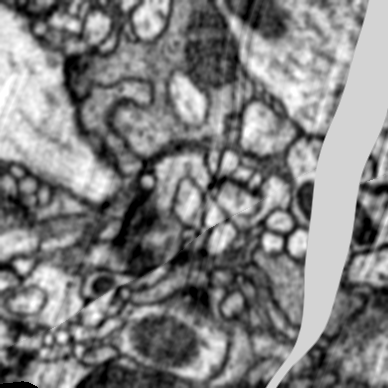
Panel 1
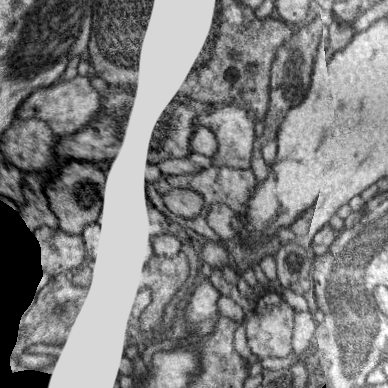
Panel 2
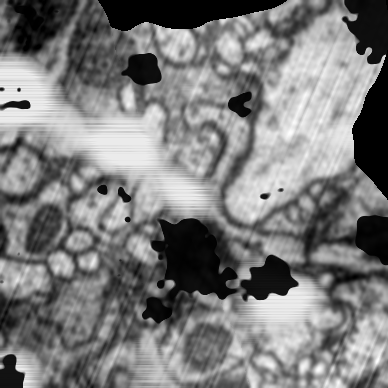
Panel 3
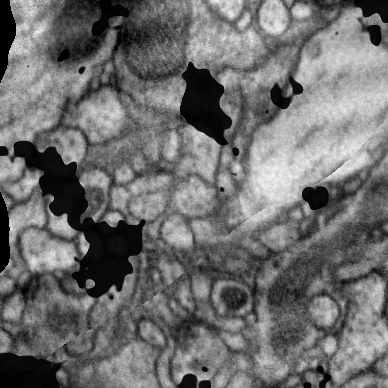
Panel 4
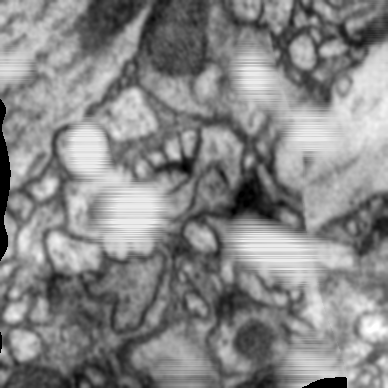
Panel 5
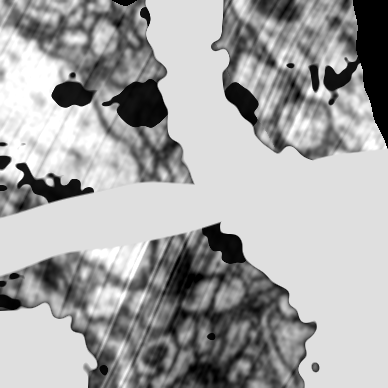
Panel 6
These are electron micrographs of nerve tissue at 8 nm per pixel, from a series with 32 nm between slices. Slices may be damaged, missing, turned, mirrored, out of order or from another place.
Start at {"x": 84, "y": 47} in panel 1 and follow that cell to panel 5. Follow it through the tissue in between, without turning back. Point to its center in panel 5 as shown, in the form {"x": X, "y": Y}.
{"x": 318, "y": 77}

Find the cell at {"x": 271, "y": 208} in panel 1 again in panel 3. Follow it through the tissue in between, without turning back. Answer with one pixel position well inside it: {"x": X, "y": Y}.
{"x": 84, "y": 211}

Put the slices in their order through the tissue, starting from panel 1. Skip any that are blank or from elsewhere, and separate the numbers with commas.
1, 3, 5, 6, 4, 2

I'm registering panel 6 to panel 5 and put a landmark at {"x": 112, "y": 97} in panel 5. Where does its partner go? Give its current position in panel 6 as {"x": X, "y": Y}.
{"x": 265, "y": 65}

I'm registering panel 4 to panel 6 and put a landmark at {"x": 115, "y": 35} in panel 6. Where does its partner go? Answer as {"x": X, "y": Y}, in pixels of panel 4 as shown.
{"x": 262, "y": 14}

